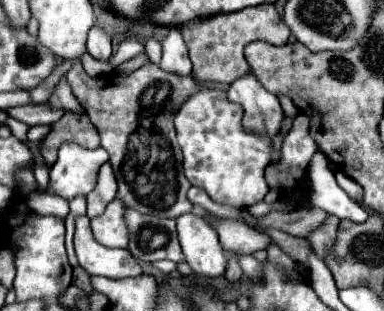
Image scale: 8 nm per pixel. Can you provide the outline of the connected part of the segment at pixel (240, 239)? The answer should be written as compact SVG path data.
M212 215L204 217L216 227L226 253L256 253L258 249L268 249L272 243L270 235L250 227L244 223L244 219L212 219Z

